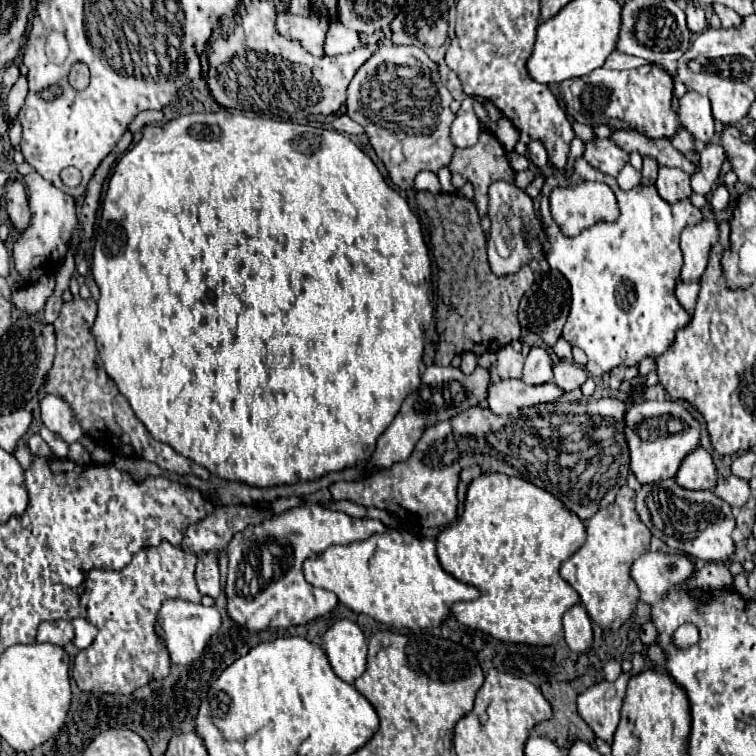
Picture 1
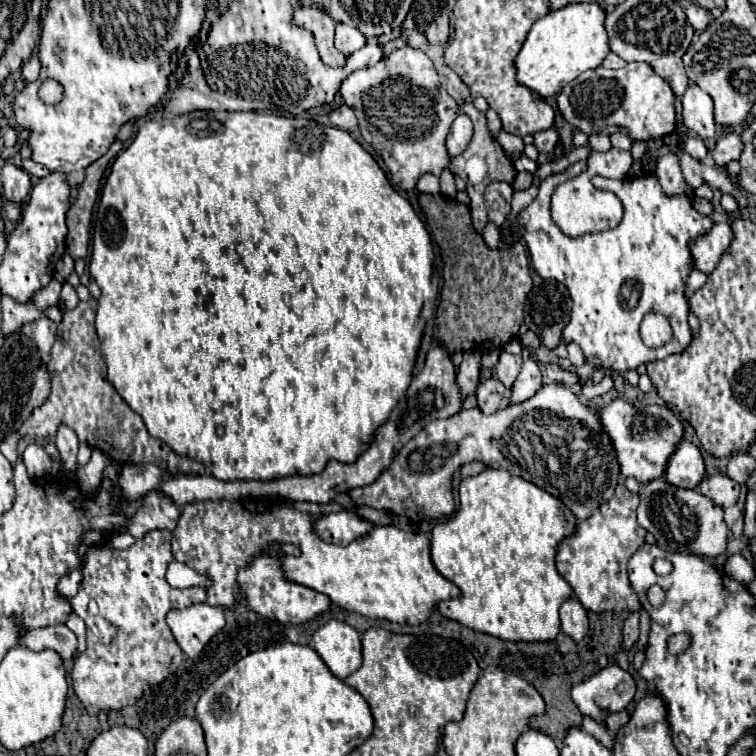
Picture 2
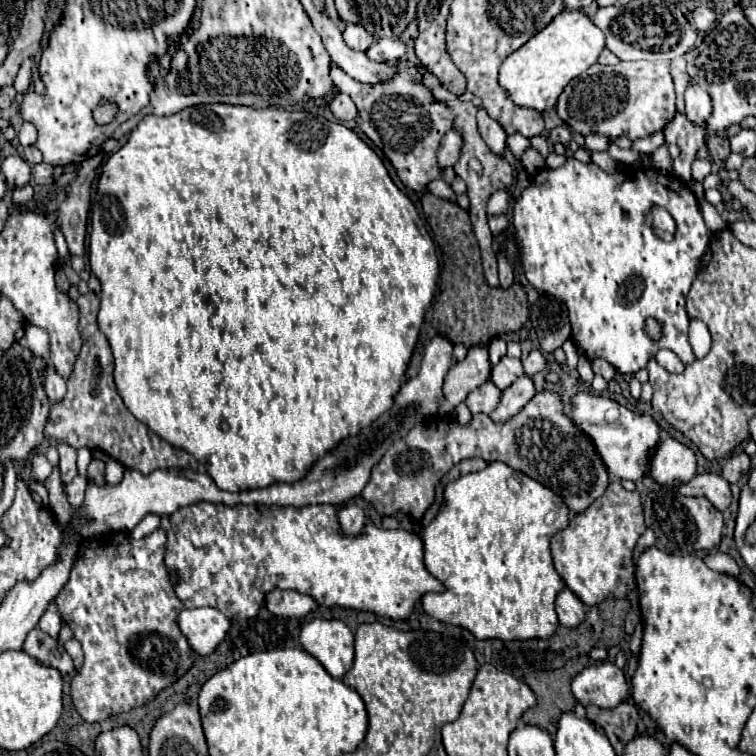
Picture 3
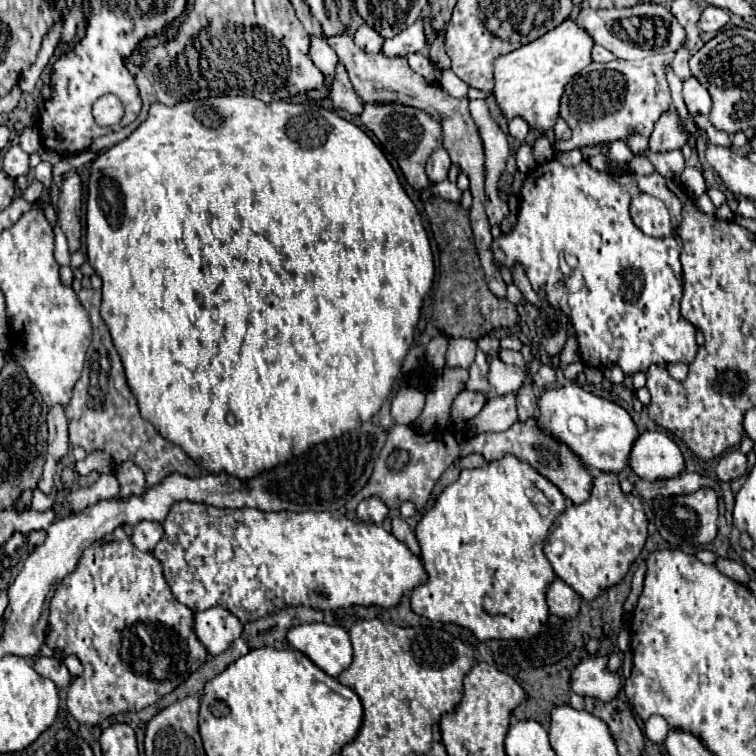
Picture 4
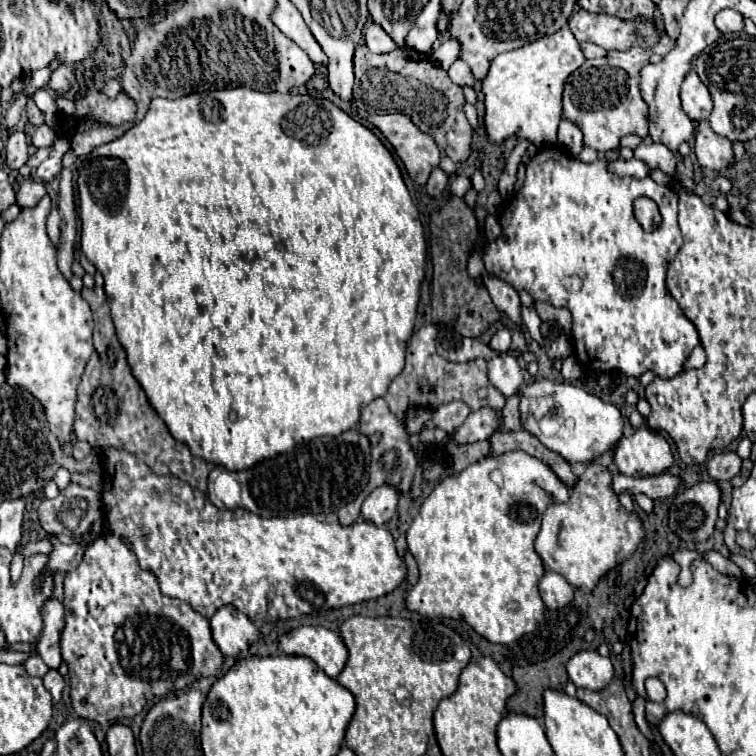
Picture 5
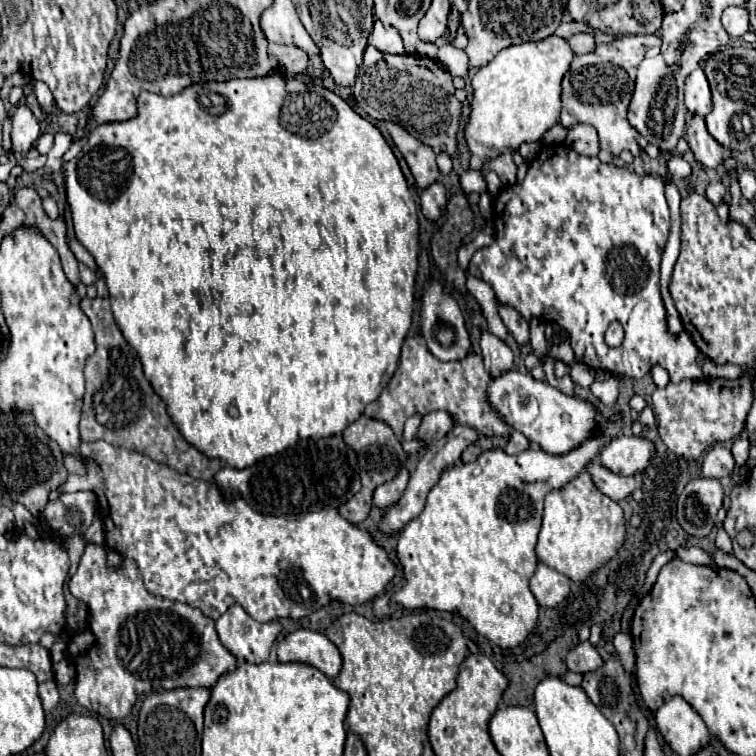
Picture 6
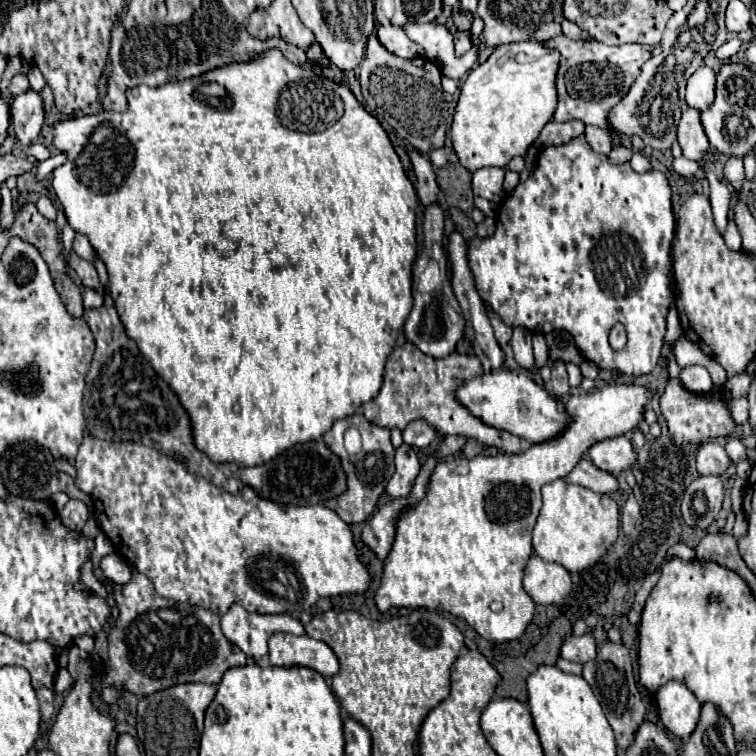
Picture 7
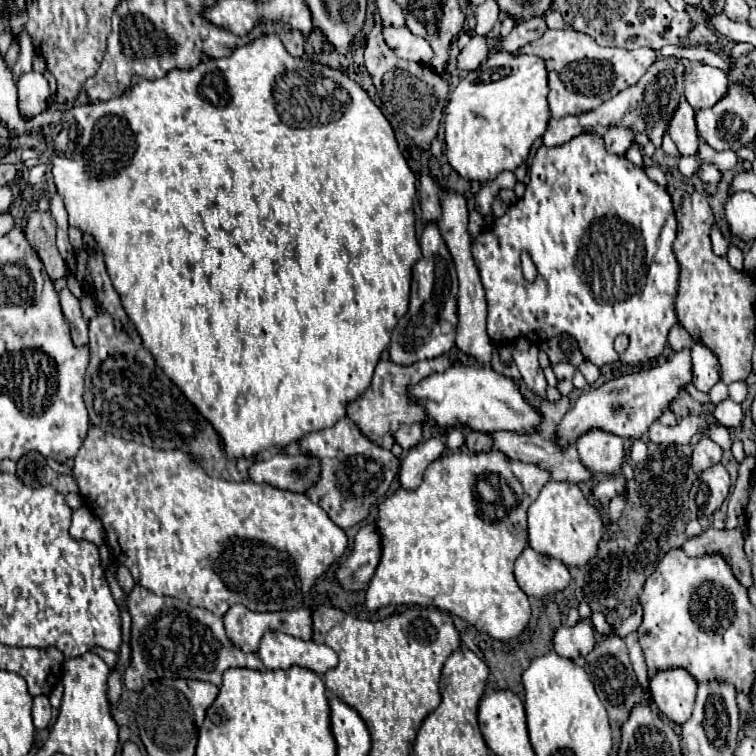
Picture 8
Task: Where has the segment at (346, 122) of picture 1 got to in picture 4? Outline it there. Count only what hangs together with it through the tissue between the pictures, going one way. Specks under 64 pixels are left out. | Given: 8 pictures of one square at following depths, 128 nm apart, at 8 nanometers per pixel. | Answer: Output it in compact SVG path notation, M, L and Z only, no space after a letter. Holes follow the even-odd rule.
M344 64L336 66L336 74L334 74L334 82L330 88L330 98L334 100L334 104L350 114L362 114L364 104L362 100L356 96L350 80L348 80L348 72L344 68Z

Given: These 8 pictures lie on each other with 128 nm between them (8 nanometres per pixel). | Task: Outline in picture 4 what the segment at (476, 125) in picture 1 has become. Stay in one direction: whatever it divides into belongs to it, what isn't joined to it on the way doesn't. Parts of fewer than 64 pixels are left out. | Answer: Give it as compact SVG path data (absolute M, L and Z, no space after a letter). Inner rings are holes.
M438 148L436 152L432 152L432 156L428 158L426 164L426 176L432 184L444 182L448 178L448 168L450 168L450 156L448 152L444 152L444 148Z

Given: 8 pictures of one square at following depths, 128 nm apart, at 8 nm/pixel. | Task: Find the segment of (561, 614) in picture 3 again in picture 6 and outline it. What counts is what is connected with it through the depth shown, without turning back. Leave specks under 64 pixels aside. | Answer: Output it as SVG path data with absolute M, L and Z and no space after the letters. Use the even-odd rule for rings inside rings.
M538 562L534 576L530 578L530 590L540 606L554 608L570 592L570 578L556 572L554 568Z

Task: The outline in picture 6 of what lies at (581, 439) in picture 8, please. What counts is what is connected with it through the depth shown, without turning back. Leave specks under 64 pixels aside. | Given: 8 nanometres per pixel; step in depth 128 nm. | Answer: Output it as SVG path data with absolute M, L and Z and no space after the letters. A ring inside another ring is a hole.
M618 436L612 438L598 454L600 466L620 474L620 476L632 476L636 472L642 472L650 458L654 456L654 444L646 438L638 436Z

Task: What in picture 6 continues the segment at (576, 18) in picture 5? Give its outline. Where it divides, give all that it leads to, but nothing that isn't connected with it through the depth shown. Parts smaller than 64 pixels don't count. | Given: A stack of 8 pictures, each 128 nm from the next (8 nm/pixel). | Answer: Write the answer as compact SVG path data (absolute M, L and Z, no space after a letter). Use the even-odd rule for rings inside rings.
M562 22L558 28L556 28L556 32L554 32L554 36L558 36L558 38L570 38L572 34L576 34L576 32L594 32L592 28L588 28L586 24L580 24L580 22Z

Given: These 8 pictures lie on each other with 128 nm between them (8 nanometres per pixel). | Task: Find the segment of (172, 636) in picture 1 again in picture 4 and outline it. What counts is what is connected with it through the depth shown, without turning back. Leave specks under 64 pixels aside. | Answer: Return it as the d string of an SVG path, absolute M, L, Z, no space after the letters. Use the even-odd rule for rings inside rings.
M222 606L208 608L196 614L194 632L212 656L226 652L230 644L242 636L242 630L244 624Z

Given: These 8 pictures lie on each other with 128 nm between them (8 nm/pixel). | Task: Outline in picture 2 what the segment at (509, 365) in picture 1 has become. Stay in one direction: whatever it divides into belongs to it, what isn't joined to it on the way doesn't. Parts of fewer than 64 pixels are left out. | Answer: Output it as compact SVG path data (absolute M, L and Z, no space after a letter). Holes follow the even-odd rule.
M502 352L500 354L500 362L496 364L496 374L498 374L498 380L510 388L516 380L516 376L520 374L520 368L522 368L522 356L514 356L514 354L508 354L508 352Z

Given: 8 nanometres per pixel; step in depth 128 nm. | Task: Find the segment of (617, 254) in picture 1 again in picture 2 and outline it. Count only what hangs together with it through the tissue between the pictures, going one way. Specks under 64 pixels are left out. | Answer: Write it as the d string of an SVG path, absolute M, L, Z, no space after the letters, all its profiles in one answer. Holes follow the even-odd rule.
M576 162L564 172L546 176L532 204L518 214L530 266L540 278L556 278L570 292L572 314L562 332L564 342L576 342L588 364L600 364L616 372L636 370L640 364L686 352L692 342L686 300L686 282L694 268L690 244L710 230L712 220L696 212L686 194L664 194L654 174L626 176L622 180L594 176L592 184L596 188L610 190L622 200L624 218L612 230L570 238L550 216L550 196L558 184L574 180L582 172L586 172L586 162ZM646 312L658 312L670 320L674 338L668 344L660 348L644 346L638 328Z

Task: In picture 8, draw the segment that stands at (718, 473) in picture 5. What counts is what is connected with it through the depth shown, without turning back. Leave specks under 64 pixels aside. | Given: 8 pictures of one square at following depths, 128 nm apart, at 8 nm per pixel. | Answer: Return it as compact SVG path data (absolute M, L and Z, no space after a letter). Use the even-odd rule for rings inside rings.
M702 438L692 448L690 464L696 474L702 474L704 470L708 470L712 464L718 464L718 462L722 462L722 448L716 442L712 442L710 438Z

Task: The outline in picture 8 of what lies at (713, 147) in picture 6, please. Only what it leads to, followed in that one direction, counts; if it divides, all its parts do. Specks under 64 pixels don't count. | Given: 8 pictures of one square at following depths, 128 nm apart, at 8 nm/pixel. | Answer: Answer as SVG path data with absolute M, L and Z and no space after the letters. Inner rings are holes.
M680 98L670 124L668 124L668 134L674 140L674 144L678 146L678 152L682 156L692 156L698 150L698 132L696 132L696 124L694 124L694 110L692 106L686 102L686 98Z

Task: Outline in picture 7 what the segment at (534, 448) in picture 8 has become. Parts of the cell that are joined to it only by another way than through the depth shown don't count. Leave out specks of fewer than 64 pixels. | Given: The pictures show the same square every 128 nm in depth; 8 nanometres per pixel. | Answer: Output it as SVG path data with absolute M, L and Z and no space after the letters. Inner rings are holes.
M406 342L388 356L380 394L370 402L362 404L362 414L368 422L388 430L404 430L406 424L412 420L426 420L440 436L466 436L488 446L496 446L498 450L504 450L508 454L520 454L522 440L518 436L486 426L470 412L464 412L464 408L460 408L456 400L452 400L452 388L456 388L460 380L468 380L468 376L480 376L480 372L482 364L476 356L454 352L446 358L436 360L432 356L424 356L416 346ZM582 456L580 462L574 466L574 470L564 478L566 482L570 484L580 484L584 488L590 488L594 492L600 492L600 494L610 494L612 490L616 490L618 482L612 474L596 468L588 456Z

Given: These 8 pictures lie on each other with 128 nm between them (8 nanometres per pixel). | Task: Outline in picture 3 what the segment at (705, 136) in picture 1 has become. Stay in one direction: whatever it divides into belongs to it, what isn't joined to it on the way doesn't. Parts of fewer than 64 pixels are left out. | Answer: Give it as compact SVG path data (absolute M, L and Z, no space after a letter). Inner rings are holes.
M690 82L686 88L686 116L694 124L704 124L712 112L712 100L706 90L702 90L696 82Z

